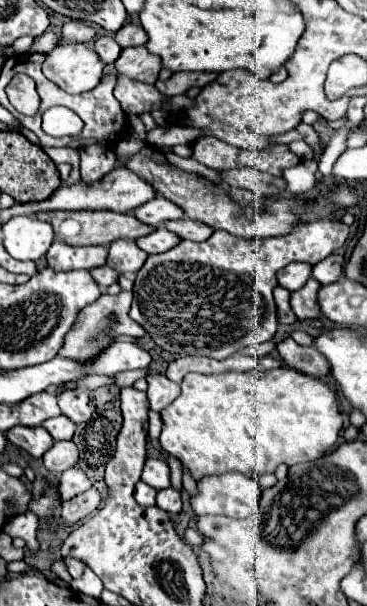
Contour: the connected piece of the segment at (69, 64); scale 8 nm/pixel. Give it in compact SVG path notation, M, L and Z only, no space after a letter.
M62 43L46 55L42 69L50 81L68 93L84 93L98 85L104 63L88 45Z

